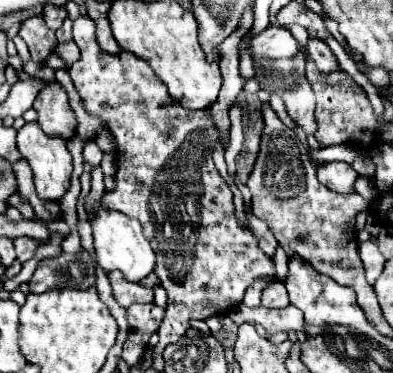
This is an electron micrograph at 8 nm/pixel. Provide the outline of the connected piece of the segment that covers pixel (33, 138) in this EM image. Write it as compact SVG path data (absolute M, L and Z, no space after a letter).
M25 123L19 131L17 131L17 147L21 151L23 157L29 159L29 165L33 167L33 175L35 175L35 187L41 199L47 201L59 201L65 191L69 189L69 179L71 179L71 153L67 151L67 143L59 137L49 137L47 133L43 133L43 129L37 123Z

